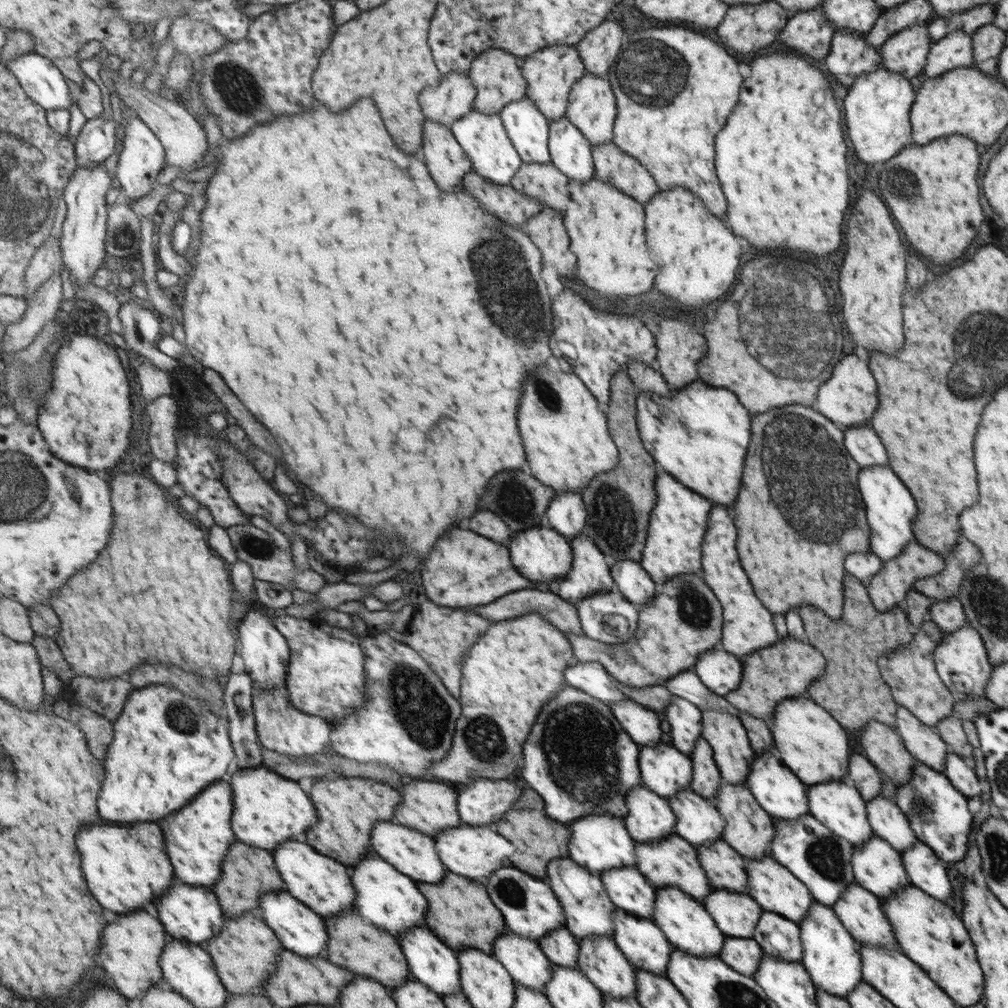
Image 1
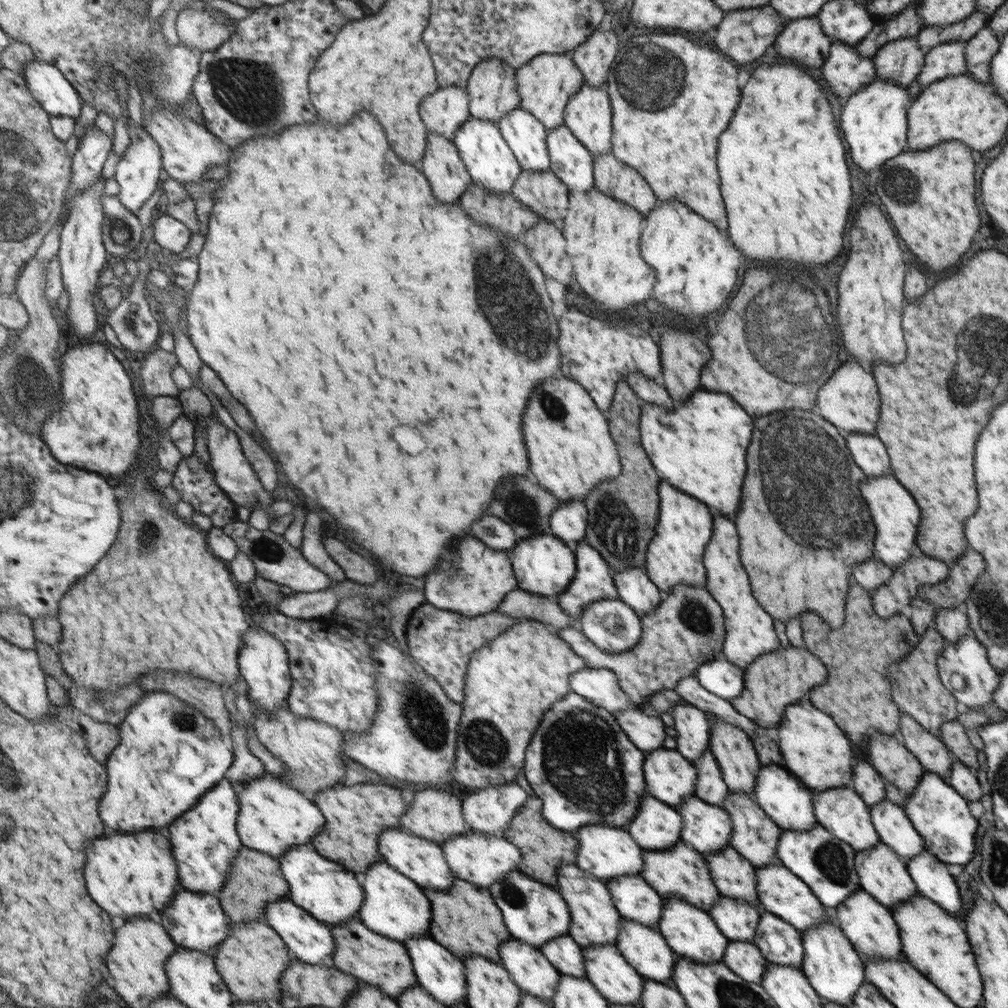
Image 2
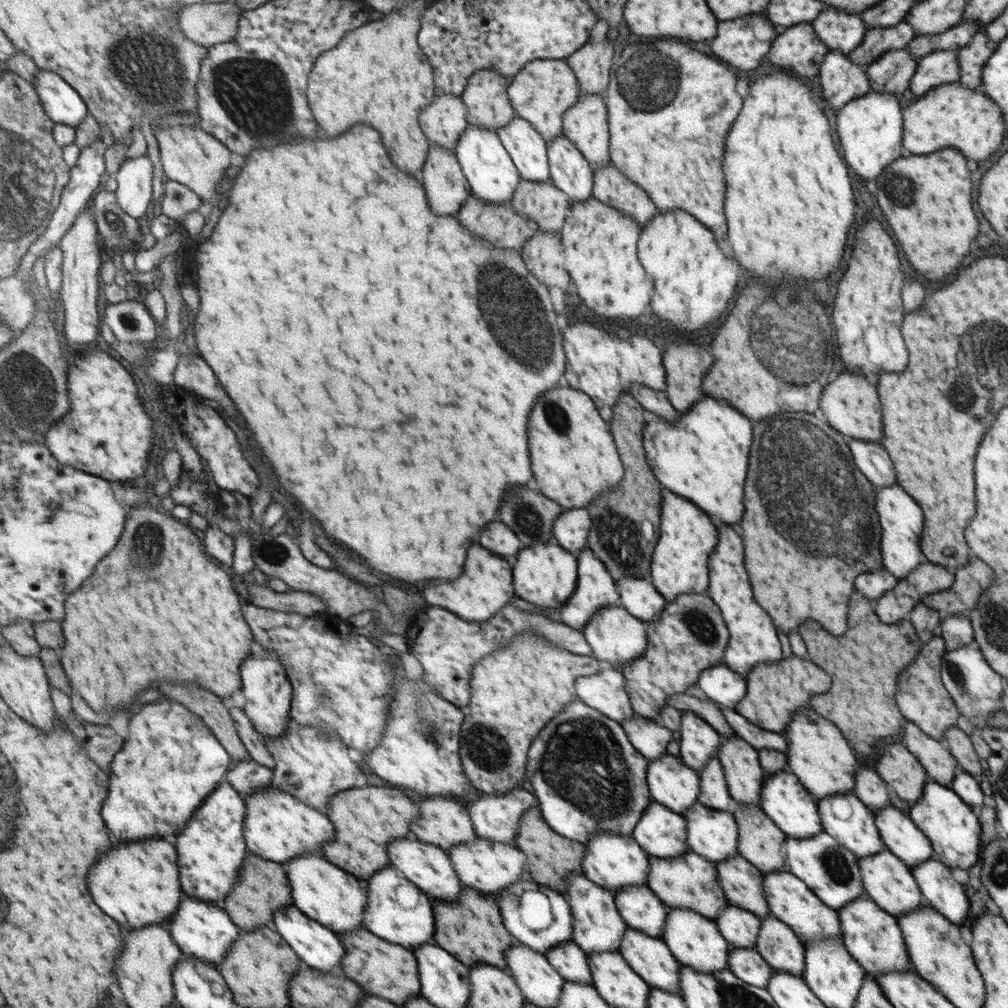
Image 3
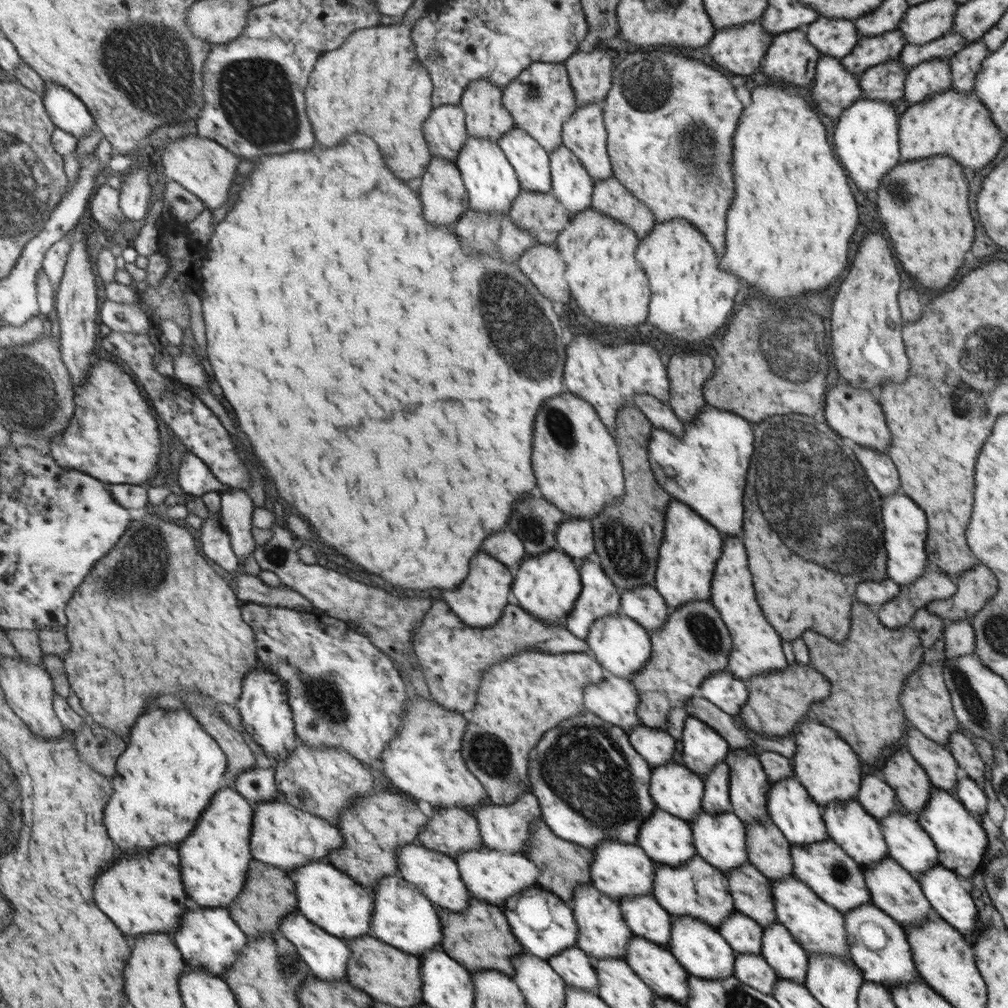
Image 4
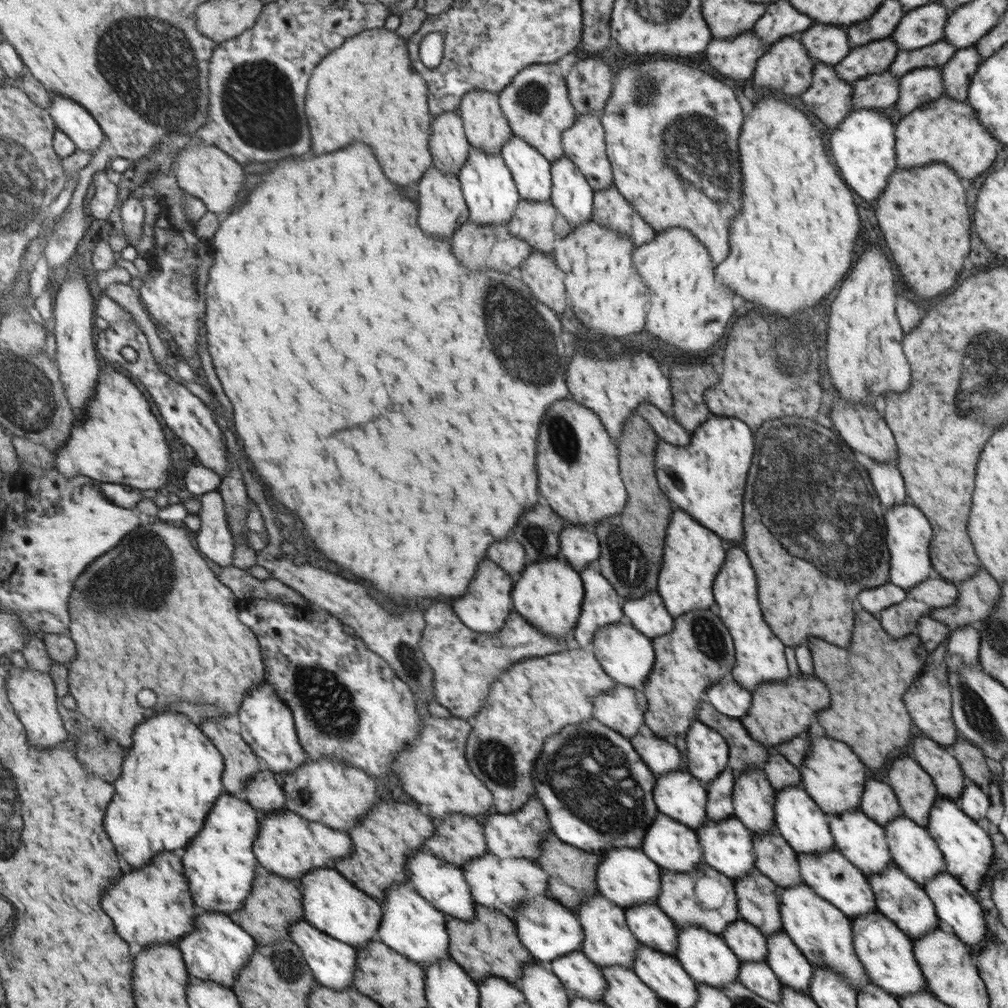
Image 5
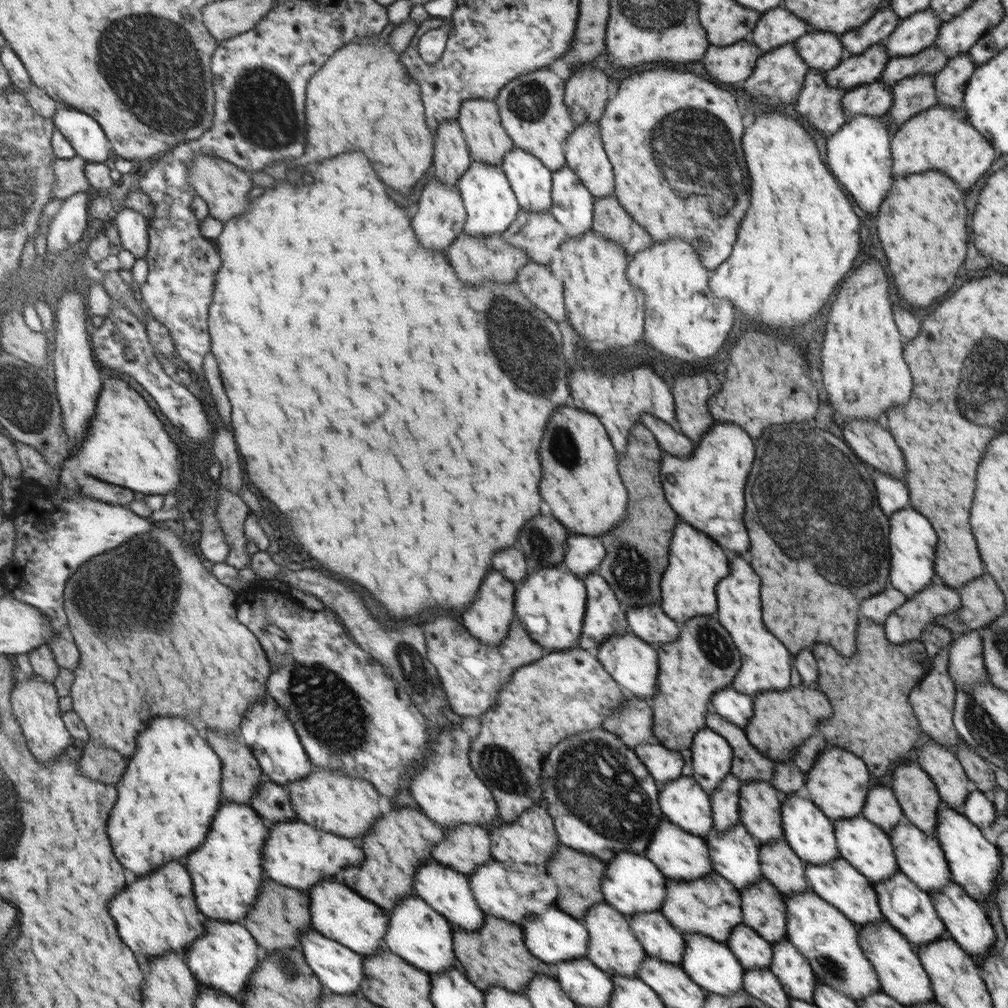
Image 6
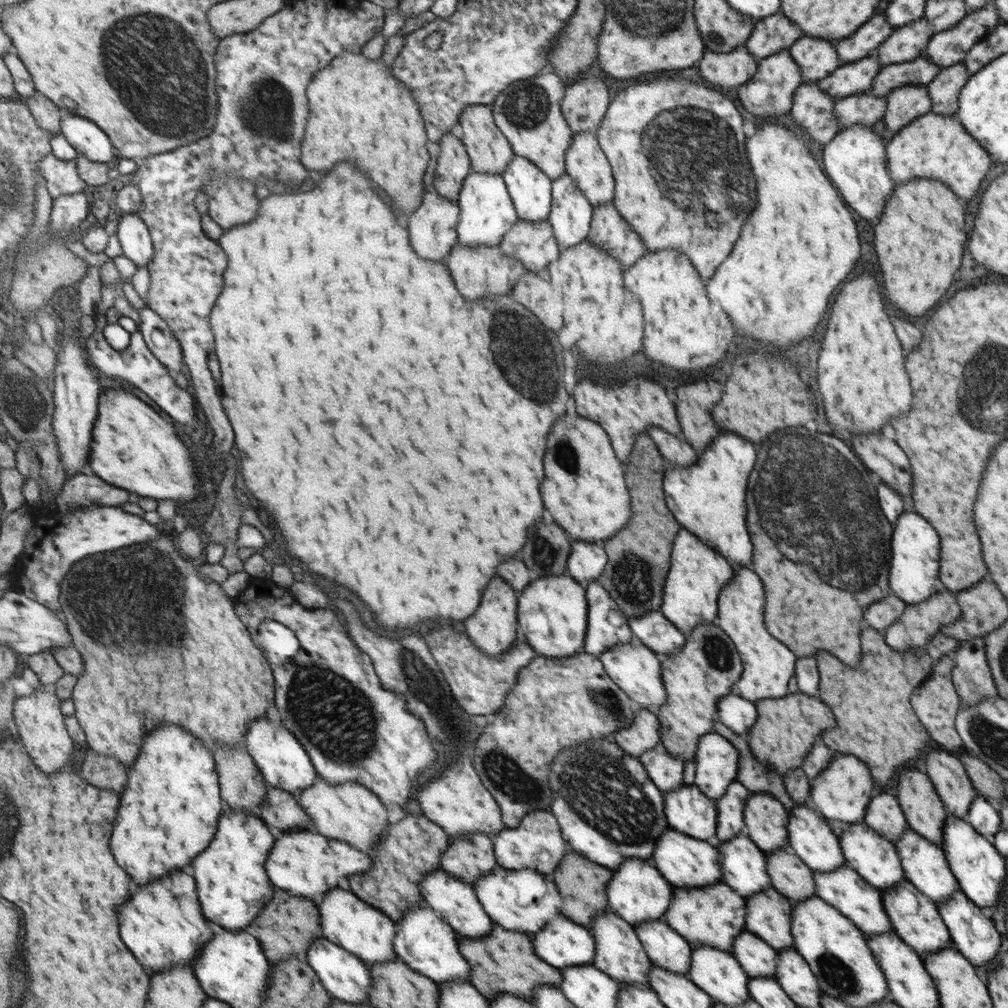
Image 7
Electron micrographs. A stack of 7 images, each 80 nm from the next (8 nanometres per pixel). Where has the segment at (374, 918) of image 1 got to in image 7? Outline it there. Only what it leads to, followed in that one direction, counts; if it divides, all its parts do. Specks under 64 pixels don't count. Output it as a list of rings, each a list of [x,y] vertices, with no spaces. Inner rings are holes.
[[[428,904],[413,907],[403,920],[396,921],[395,951],[412,969],[439,985],[471,980],[472,965],[460,952],[458,932]]]

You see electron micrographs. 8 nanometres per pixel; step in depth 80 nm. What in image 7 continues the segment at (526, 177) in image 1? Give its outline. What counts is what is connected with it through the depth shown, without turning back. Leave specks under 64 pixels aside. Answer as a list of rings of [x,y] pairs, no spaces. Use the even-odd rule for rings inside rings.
[[[518,218],[499,242],[501,252],[515,257],[527,271],[538,275],[545,273],[545,266],[557,260],[559,245],[547,219],[529,222]]]

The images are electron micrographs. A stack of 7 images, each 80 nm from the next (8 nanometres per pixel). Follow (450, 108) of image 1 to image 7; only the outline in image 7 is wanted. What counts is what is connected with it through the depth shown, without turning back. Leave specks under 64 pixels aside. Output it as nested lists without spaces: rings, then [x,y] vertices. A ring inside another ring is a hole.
[[[450,131],[441,140],[439,146],[441,151],[437,158],[438,165],[433,177],[433,186],[440,195],[458,201],[464,187],[464,180],[473,171],[468,148],[463,138],[457,138]]]

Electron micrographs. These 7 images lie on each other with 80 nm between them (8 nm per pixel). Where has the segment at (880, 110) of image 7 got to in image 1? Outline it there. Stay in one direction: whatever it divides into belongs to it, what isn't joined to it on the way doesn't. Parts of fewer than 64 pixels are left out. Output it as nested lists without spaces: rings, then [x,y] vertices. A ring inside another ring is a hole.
[[[911,25],[909,28],[899,30],[897,34],[893,34],[885,40],[885,43],[880,48],[880,58],[883,63],[879,66],[887,70],[901,73],[906,79],[915,76],[917,72],[924,70],[925,56],[928,56],[929,38],[927,25]]]

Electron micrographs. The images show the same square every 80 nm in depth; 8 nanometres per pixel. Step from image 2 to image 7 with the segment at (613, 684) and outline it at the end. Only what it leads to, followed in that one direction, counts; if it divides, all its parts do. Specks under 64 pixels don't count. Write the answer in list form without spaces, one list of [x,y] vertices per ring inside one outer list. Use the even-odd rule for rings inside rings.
[[[635,708],[635,718],[628,727],[617,729],[611,740],[629,756],[638,758],[645,751],[660,746],[659,720],[653,710]]]

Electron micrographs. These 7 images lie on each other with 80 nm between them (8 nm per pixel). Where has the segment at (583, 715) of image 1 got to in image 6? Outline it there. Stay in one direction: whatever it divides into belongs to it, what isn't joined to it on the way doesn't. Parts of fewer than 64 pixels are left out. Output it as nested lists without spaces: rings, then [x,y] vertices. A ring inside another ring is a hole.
[[[602,728],[577,732],[551,748],[549,756],[545,756],[545,768],[541,768],[541,792],[545,792],[545,802],[549,804],[547,813],[552,817],[559,844],[603,862],[610,861],[613,855],[627,848],[644,854],[648,838],[663,818],[659,786],[645,764],[619,737]]]

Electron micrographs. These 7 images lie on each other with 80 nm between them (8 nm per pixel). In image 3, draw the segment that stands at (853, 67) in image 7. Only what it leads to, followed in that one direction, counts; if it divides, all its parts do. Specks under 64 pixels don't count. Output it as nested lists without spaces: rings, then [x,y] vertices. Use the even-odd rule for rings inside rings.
[[[904,17],[893,26],[867,30],[863,42],[847,56],[853,64],[867,66],[881,58],[884,52],[907,46],[912,39],[913,30]]]

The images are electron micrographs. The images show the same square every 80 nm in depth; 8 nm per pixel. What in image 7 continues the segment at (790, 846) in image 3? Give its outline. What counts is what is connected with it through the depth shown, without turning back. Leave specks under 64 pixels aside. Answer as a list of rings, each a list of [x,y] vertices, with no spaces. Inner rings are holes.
[[[846,864],[831,872],[812,872],[815,883],[815,894],[827,904],[844,914],[865,935],[883,935],[884,932],[893,932],[892,923],[882,904],[880,891],[873,888],[860,874]]]

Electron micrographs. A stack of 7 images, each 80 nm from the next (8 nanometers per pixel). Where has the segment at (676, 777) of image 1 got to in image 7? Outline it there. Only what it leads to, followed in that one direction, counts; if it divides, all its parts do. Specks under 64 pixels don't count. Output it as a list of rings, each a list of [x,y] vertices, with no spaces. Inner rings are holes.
[[[694,784],[663,794],[664,816],[668,826],[697,840],[713,841],[717,808]]]

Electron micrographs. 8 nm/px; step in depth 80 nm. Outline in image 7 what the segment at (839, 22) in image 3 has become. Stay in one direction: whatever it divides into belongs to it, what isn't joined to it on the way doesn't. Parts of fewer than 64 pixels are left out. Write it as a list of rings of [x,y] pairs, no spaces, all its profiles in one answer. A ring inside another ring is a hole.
[[[802,36],[791,47],[791,60],[799,65],[802,82],[824,79],[839,66],[839,54],[834,43]]]

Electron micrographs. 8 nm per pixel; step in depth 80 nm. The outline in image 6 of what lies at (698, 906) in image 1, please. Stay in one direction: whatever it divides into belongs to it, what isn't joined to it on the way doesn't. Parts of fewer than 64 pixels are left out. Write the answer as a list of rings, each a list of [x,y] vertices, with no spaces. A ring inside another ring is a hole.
[[[699,933],[683,934],[683,939],[684,954],[680,966],[693,982],[700,985],[704,992],[727,998],[727,996],[733,996],[733,994],[744,990],[743,974],[745,968],[726,944]]]

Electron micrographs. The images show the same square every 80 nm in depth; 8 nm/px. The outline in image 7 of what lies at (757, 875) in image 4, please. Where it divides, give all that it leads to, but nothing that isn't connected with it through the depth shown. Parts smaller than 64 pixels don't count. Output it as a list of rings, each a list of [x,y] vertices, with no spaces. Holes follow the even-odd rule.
[[[773,887],[746,898],[745,928],[777,952],[794,946],[791,933],[793,904]]]

